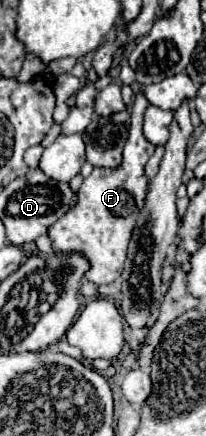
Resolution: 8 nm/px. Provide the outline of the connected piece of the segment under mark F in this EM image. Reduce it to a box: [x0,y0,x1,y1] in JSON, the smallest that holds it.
[47,93,155,285]

